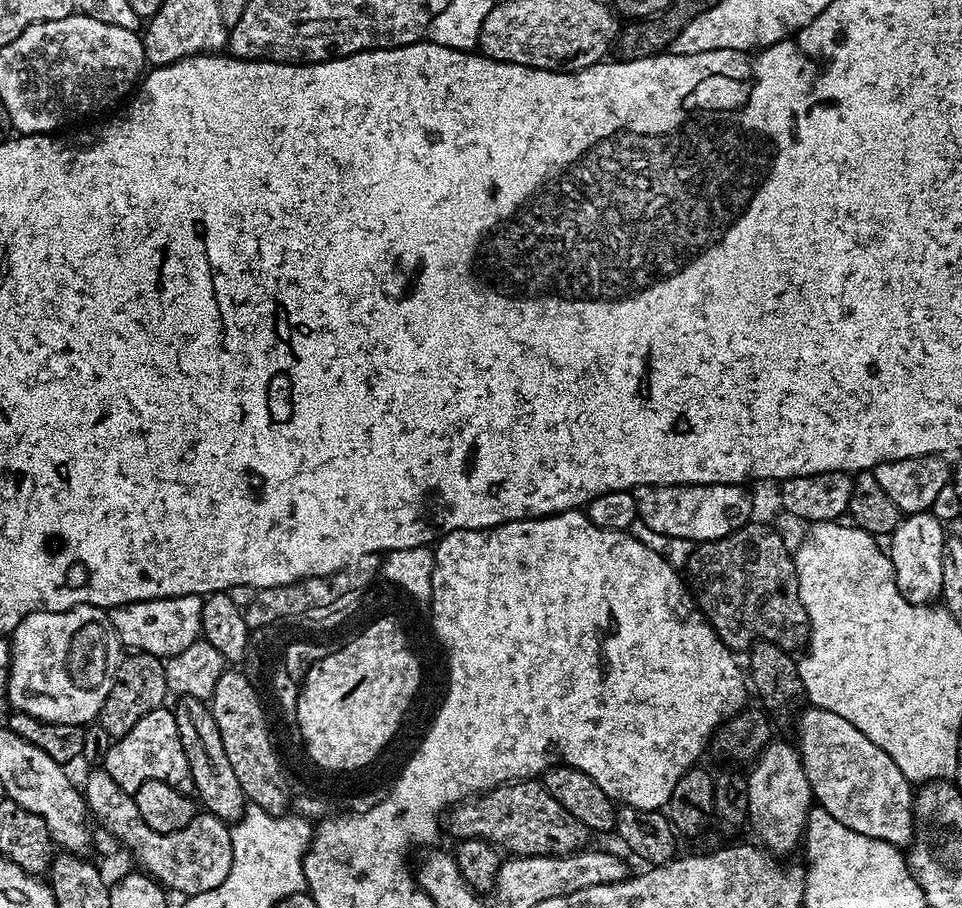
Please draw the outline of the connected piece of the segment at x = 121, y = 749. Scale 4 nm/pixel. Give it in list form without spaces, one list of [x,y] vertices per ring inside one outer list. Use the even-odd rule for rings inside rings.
[[[153,707],[151,712],[146,713],[131,730],[118,742],[103,753],[102,768],[122,786],[122,790],[135,793],[136,788],[147,780],[168,780],[171,777],[172,763],[176,756],[172,752],[181,751],[178,726],[175,724],[173,711]]]

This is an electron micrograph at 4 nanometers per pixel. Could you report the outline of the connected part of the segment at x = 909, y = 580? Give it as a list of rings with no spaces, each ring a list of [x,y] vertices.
[[[927,511],[905,515],[891,533],[893,536],[890,559],[894,575],[906,589],[906,595],[913,604],[932,602],[941,595],[946,541],[944,530],[946,530],[945,525],[939,518],[933,516],[931,511]]]

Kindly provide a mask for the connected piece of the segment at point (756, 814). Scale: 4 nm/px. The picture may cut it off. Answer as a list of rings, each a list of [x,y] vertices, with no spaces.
[[[776,738],[764,745],[752,765],[752,773],[746,776],[749,796],[747,819],[752,819],[760,835],[759,843],[773,857],[788,856],[795,850],[799,840],[801,843],[806,832],[808,814],[814,804],[812,787],[804,773],[800,753],[793,745],[791,748],[786,741]]]

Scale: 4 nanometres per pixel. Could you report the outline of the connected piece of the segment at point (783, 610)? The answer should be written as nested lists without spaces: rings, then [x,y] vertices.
[[[746,524],[717,540],[697,543],[695,547],[698,554],[694,554],[694,560],[686,560],[689,584],[687,587],[690,592],[690,587],[692,587],[692,592],[696,595],[697,600],[695,603],[702,613],[703,619],[708,621],[711,631],[727,648],[744,650],[757,638],[763,637],[765,640],[774,642],[785,652],[795,653],[795,648],[803,649],[806,644],[804,633],[806,617],[802,611],[799,597],[794,595],[798,590],[795,561],[788,558],[784,568],[752,568],[758,560],[756,556],[750,556],[750,538],[744,542],[740,540],[740,536],[744,532],[746,532]]]

